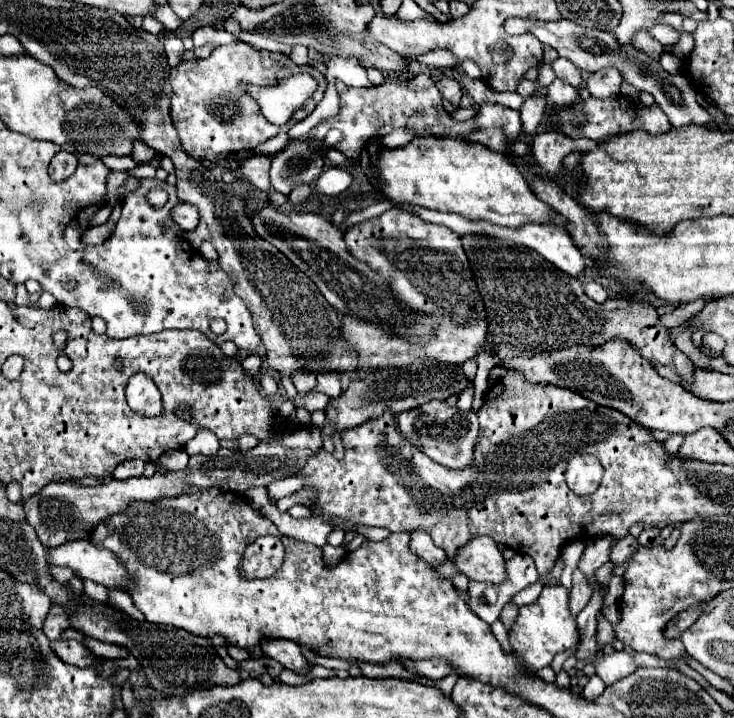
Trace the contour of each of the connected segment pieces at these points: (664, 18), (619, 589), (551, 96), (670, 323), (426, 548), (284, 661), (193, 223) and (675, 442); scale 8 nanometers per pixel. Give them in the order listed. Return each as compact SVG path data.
M670 13L670 14L662 14L660 18L658 19L658 22L656 22L656 25L659 24L668 24L671 25L673 28L675 28L677 31L680 32L680 34L683 34L683 16L676 13Z
M612 576L608 586L606 586L604 602L606 604L616 604L620 600L620 594L624 594L624 580L620 576Z
M558 78L548 86L546 102L548 102L548 108L550 108L550 110L556 110L556 106L568 106L568 102L576 102L579 98L576 88L566 86L566 84L564 84L562 80L558 80Z
M702 297L693 302L681 304L672 313L660 316L660 321L667 328L679 326L700 312L705 303L711 299Z
M414 530L414 532L410 532L410 536L412 536L412 540L410 540L412 550L414 550L416 554L420 554L420 556L422 556L426 562L430 562L432 566L440 566L440 564L448 558L446 552L444 552L442 548L438 548L426 532Z
M264 640L262 642L262 652L268 658L278 660L284 668L292 670L298 676L306 676L310 672L308 660L302 656L300 646L292 640Z
M178 204L176 208L172 208L170 218L186 232L190 232L190 230L194 230L198 226L198 210L196 210L196 206Z
M673 434L666 442L664 442L664 450L668 456L675 456L684 440L684 435Z

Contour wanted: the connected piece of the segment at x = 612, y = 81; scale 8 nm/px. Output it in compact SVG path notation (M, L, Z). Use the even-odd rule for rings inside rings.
M602 68L590 74L590 78L586 80L586 88L596 98L608 98L612 94L618 94L620 84L622 84L622 76L616 68Z

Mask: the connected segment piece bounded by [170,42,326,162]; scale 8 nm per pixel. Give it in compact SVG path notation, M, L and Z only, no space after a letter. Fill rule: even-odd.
M234 42L228 46L218 46L208 58L204 60L182 60L176 68L170 72L172 82L172 98L170 98L170 114L174 128L178 130L182 148L186 154L190 154L196 160L224 160L232 154L238 154L242 150L256 150L258 144L274 138L278 132L288 132L296 122L304 120L316 104L322 100L326 92L326 80L324 76L312 68L312 66L296 66L294 62L278 52L258 50L246 42ZM308 72L316 78L318 88L304 102L304 106L292 114L292 118L284 126L270 124L258 102L254 102L242 88L242 84L254 84L254 86L276 86L280 80L286 80L292 74Z

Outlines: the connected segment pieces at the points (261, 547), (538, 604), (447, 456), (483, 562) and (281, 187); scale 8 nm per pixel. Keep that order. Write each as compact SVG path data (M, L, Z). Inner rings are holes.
M260 536L246 548L244 578L270 578L284 562L284 546L276 536Z
M560 584L544 586L536 602L522 606L518 620L510 630L510 644L514 648L514 654L520 658L520 666L528 672L550 666L558 652L574 648L578 644L578 628L576 618L568 608L568 590L564 590Z
M428 402L428 406L420 406L420 410L398 414L396 420L400 434L434 462L452 470L462 470L472 464L478 438L478 418L472 410L460 412L456 408L450 408L446 402Z
M474 536L452 556L454 566L470 580L502 582L506 578L504 558L490 536Z
M290 140L284 150L272 158L270 188L290 194L298 184L312 184L324 170L324 158L306 140Z

